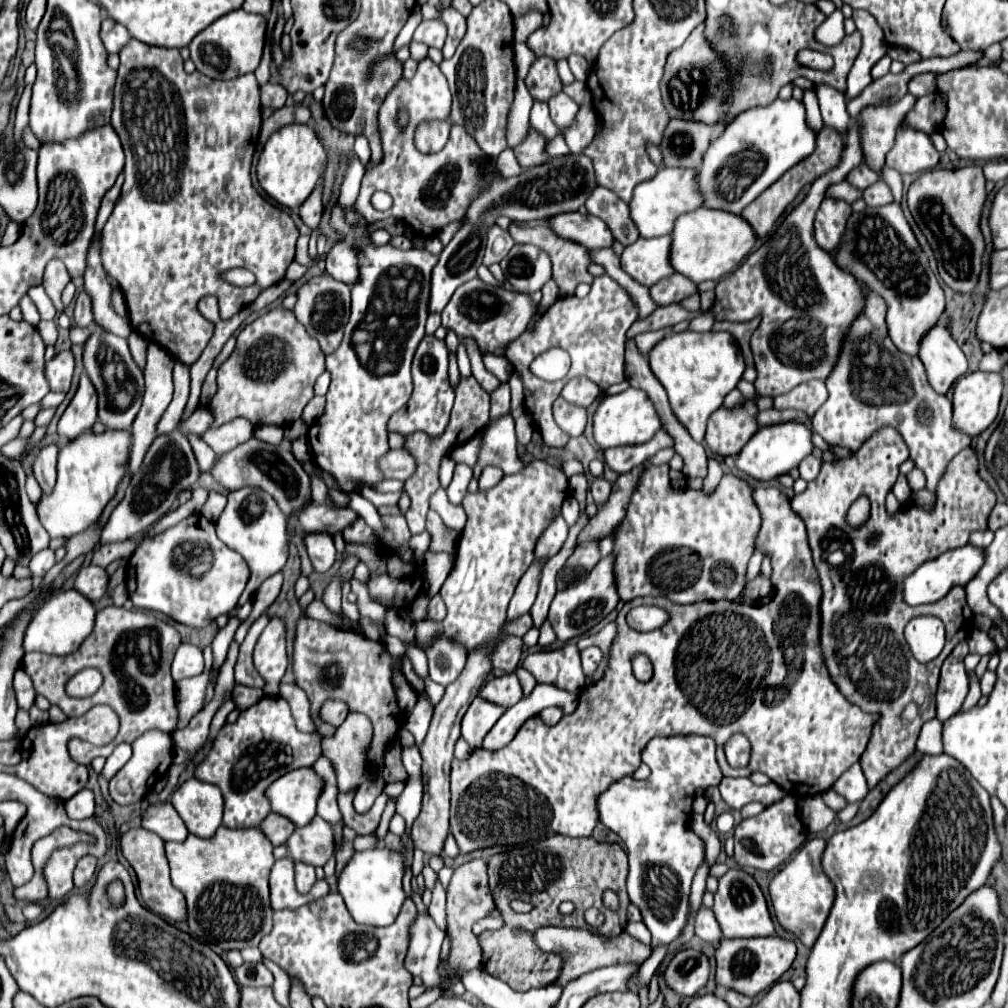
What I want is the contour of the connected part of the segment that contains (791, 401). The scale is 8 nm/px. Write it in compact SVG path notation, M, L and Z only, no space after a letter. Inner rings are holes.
M812 379L808 383L794 387L792 391L788 391L784 395L778 395L774 399L774 407L776 409L800 409L812 417L816 413L816 409L824 403L826 397L828 397L828 391L826 391L824 381Z

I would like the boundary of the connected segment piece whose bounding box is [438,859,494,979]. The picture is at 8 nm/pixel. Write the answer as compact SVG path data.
M472 859L464 865L460 865L446 889L446 935L450 937L450 955L446 959L446 965L438 969L440 977L450 975L456 979L456 973L466 972L478 968L482 963L482 949L478 937L473 933L472 923L486 917L490 909L494 909L494 899L488 889L488 875L486 875L486 863L482 859Z

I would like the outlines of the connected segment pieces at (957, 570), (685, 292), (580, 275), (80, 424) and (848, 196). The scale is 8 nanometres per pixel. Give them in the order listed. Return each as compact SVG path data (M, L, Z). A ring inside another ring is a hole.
M966 545L966 547L958 547L958 549L952 549L952 551L946 551L940 557L922 563L912 575L908 575L904 579L904 593L902 593L904 601L910 607L924 605L924 603L936 603L942 597L946 597L952 587L966 585L968 579L972 579L980 571L982 563L984 563L984 551L978 549L978 547Z
M674 273L650 287L650 295L658 307L664 307L670 303L680 303L682 299L686 299L694 293L696 293L696 285L680 273Z
M510 225L510 235L516 243L532 243L544 249L552 259L552 279L558 283L560 293L574 295L578 283L592 283L586 267L590 265L590 257L586 255L586 247L578 243L556 237L548 227L516 227Z
M88 375L80 377L80 387L70 401L68 409L58 421L58 435L66 439L76 439L80 433L90 431L98 419L98 395L92 387Z
M844 181L844 183L838 183L838 185L830 187L830 189L826 191L826 195L828 195L828 197L838 197L838 199L848 201L848 203L854 203L856 199L862 197L862 191L860 191L858 187L850 187L850 183Z

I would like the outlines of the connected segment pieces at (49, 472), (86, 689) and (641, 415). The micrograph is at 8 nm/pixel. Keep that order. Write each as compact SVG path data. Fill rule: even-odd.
M48 445L40 449L40 453L34 459L34 477L40 483L42 493L50 493L56 483L56 457L58 457L58 447Z
M82 669L66 684L66 692L72 697L89 697L93 695L102 683L102 675L96 669Z
M628 387L618 395L602 397L594 413L594 441L598 443L600 449L646 443L658 429L662 429L662 423L660 417L656 415L656 409L652 407L652 401L648 399L648 395L644 395L644 391L634 387Z

